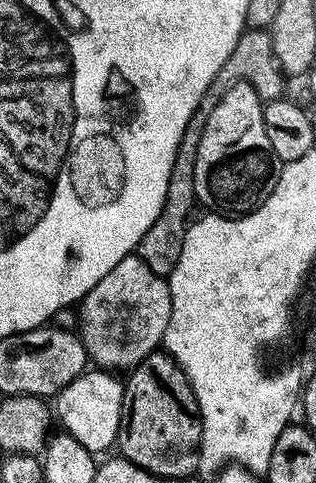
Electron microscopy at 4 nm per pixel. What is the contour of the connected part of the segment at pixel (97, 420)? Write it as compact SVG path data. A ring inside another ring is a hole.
M89 368L86 369L85 373L79 375L75 381L71 384L67 384L67 388L63 388L60 394L56 395L55 398L55 418L61 421L60 429L64 431L64 433L68 434L70 438L74 438L75 440L79 440L79 444L83 444L83 448L87 448L89 453L97 456L100 455L100 450L113 450L115 443L117 441L117 433L119 432L119 428L121 427L121 409L123 408L123 400L125 399L125 383L122 381L120 377L116 373L103 370L100 368Z

